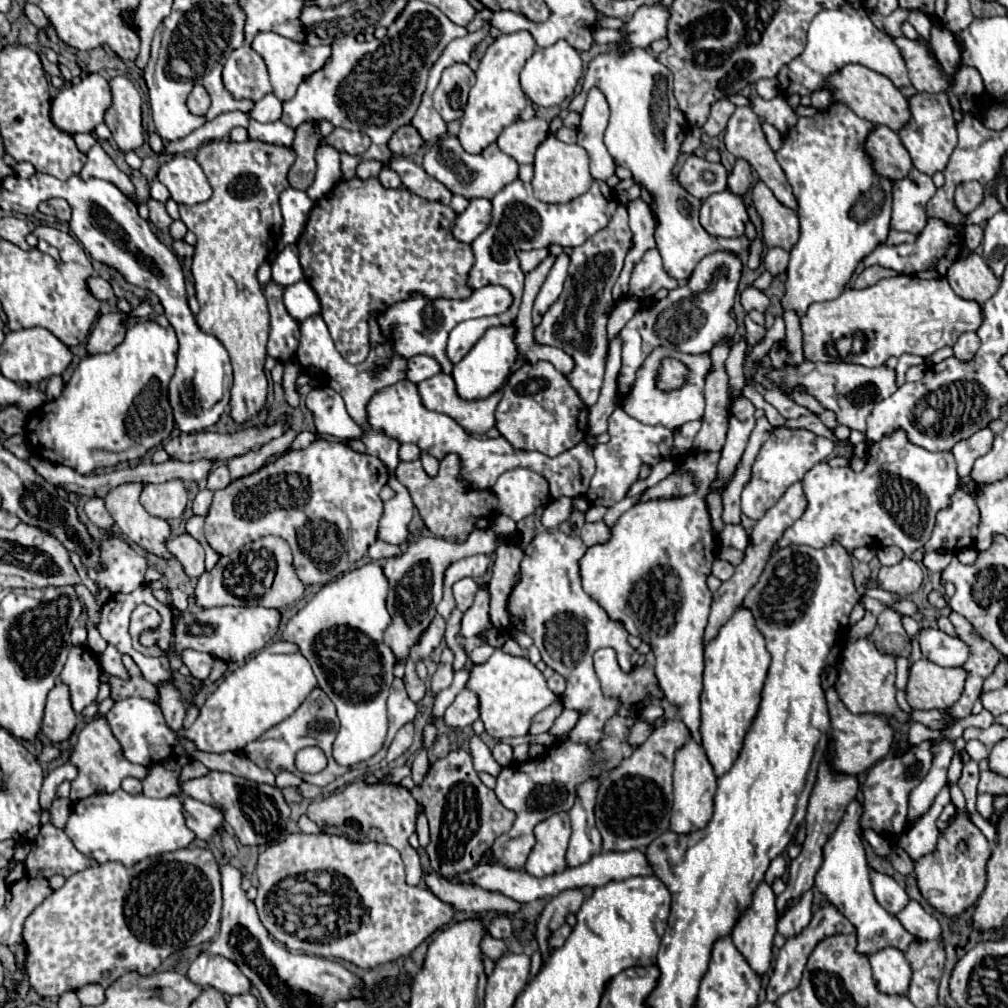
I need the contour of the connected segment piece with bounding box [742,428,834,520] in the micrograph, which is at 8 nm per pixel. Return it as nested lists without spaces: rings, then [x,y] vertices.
[[[774,428],[772,436],[764,442],[754,468],[752,468],[752,480],[748,482],[748,486],[742,492],[742,512],[748,518],[760,520],[764,516],[764,512],[768,508],[772,508],[778,498],[786,492],[788,486],[792,486],[794,482],[800,482],[802,476],[818,462],[822,462],[824,458],[830,456],[830,452],[834,450],[834,442],[818,436],[810,430],[786,430],[786,428]]]

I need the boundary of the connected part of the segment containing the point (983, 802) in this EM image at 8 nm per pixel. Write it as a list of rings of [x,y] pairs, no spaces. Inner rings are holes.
[[[980,794],[980,796],[978,796],[976,808],[978,808],[978,812],[980,812],[980,816],[982,816],[984,820],[990,820],[990,818],[994,816],[992,800],[994,800],[994,796],[992,796],[992,794]]]

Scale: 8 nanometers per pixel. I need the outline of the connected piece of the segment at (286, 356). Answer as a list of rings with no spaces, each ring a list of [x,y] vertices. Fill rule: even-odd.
[[[272,280],[264,286],[264,296],[268,300],[270,331],[268,337],[268,356],[278,362],[290,362],[296,354],[300,340],[300,324],[288,316],[288,310],[282,302],[284,286],[274,284]]]

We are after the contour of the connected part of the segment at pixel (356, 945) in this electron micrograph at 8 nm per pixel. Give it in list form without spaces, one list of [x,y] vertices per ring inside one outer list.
[[[290,834],[284,842],[268,846],[258,856],[258,916],[264,928],[286,948],[322,958],[342,958],[360,968],[374,968],[384,962],[408,956],[430,934],[454,918],[454,908],[430,890],[406,884],[400,852],[388,844],[354,844],[344,836]]]

